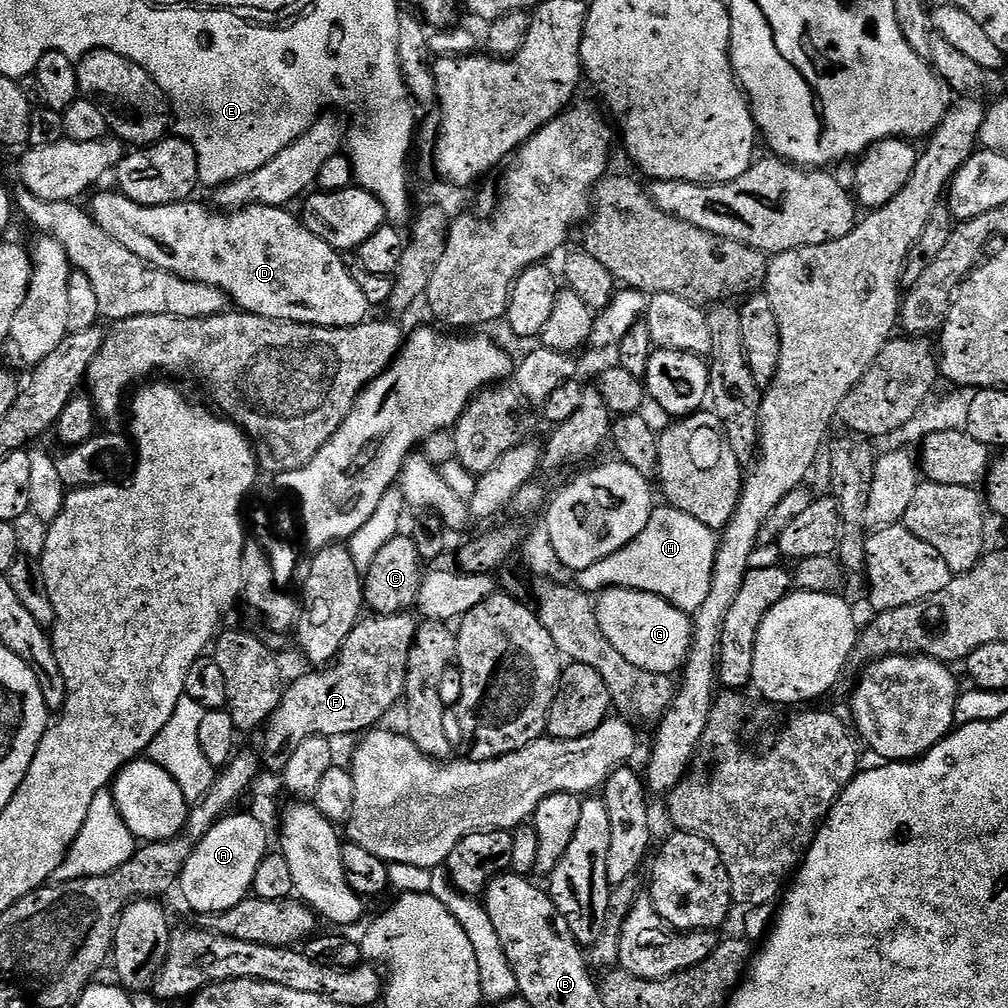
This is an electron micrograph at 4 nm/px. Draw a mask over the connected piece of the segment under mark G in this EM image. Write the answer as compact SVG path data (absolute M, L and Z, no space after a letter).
M607 588L599 593L595 606L602 634L606 634L614 650L618 650L628 662L634 662L634 666L642 670L669 674L679 673L685 667L688 652L692 648L693 617L684 609L663 600L661 596L639 592L637 588Z

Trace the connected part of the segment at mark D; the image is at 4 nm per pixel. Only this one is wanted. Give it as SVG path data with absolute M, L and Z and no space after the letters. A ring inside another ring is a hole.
M119 191L99 192L95 193L90 212L98 226L153 268L224 292L237 309L290 324L312 324L316 328L352 328L369 319L366 294L362 294L358 282L354 282L341 253L322 242L322 238L314 235L297 217L295 220L291 211L254 205L225 214L220 210L211 212L206 205L197 202L144 208Z

